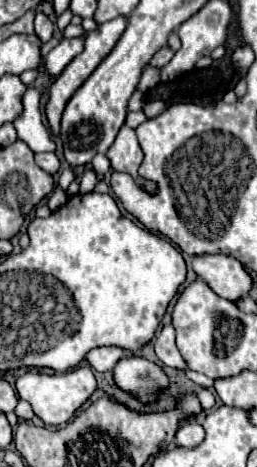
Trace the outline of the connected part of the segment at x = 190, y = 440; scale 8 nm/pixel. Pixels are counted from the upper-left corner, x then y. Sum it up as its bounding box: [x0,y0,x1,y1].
[175,422,205,446]

